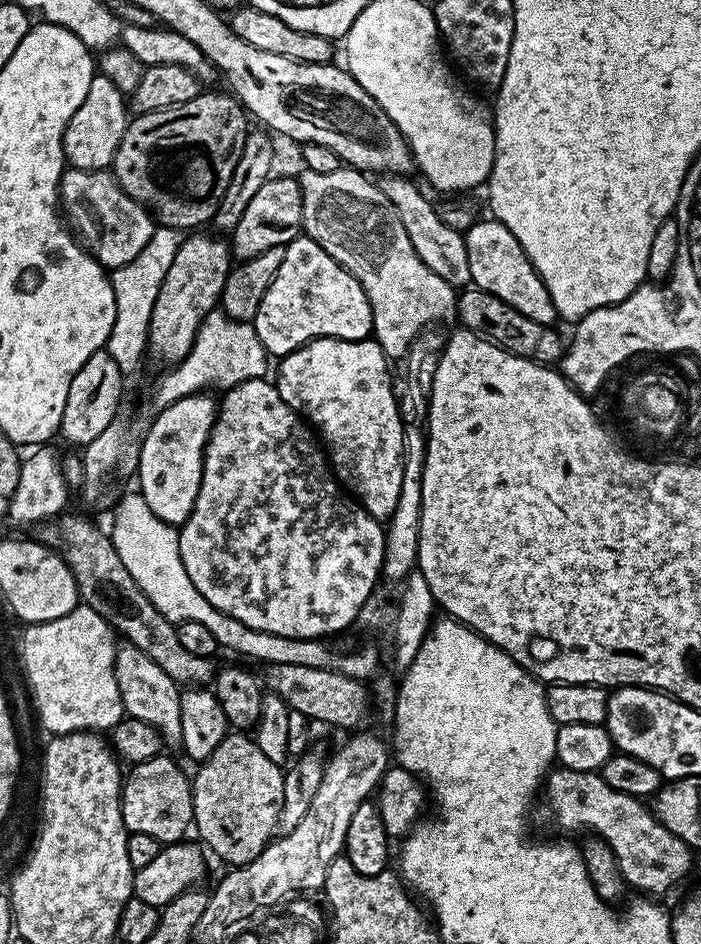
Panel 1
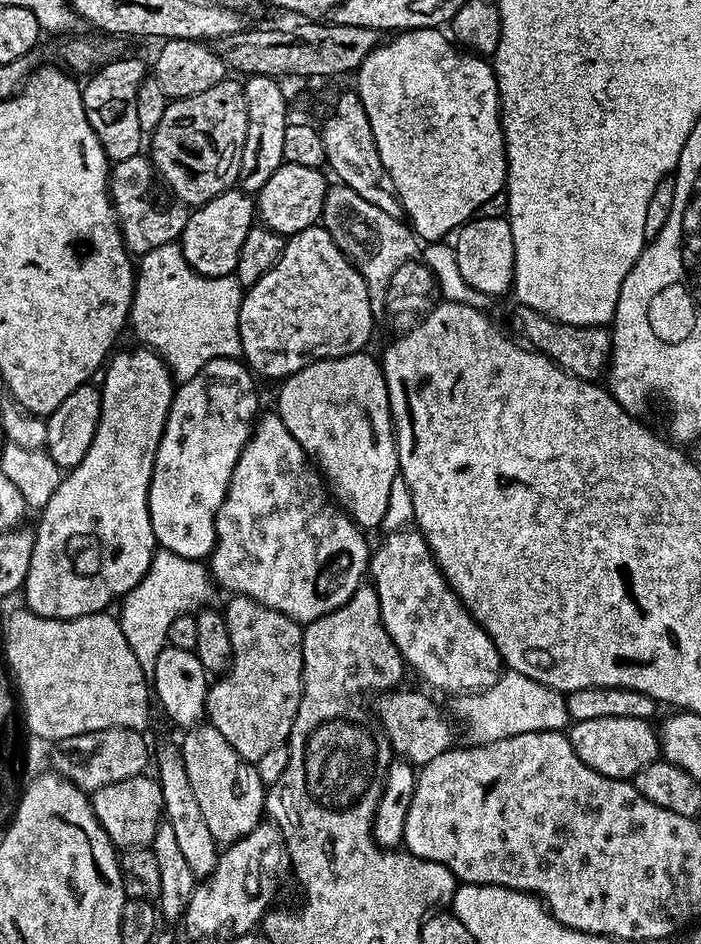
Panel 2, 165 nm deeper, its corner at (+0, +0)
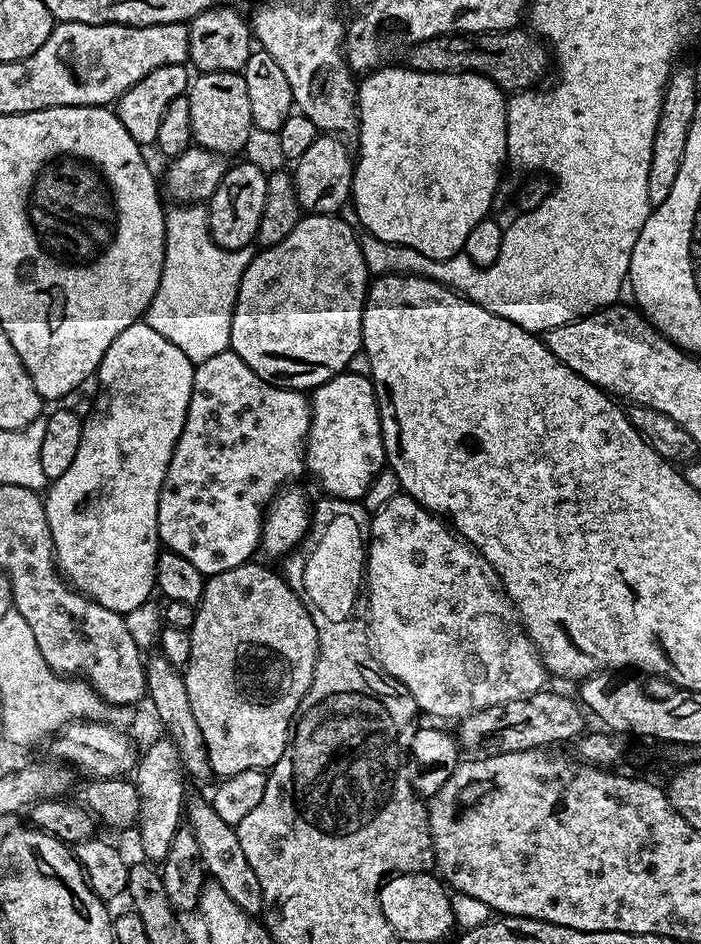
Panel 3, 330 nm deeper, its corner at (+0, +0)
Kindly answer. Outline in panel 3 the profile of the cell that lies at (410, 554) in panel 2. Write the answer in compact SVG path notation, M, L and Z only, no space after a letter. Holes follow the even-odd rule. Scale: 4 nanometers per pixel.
M407 494L396 495L385 504L375 509L368 530L368 559L366 561L366 591L368 594L368 623L370 625L370 643L376 653L376 659L385 672L389 672L398 682L402 682L404 691L411 694L421 713L429 712L432 716L441 716L444 720L459 722L465 716L478 710L486 710L490 706L502 706L502 702L514 702L518 698L526 698L530 694L541 691L545 687L546 669L536 647L528 636L524 623L515 604L508 593L498 583L498 577L483 556L461 538L435 512L428 511L414 497Z

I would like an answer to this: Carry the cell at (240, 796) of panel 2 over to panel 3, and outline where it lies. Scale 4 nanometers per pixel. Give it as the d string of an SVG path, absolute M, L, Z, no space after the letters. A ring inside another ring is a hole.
M163 654L148 656L146 660L145 678L148 683L147 699L154 702L158 710L158 718L164 726L167 739L174 742L180 755L180 763L185 773L196 780L204 780L213 775L210 758L206 754L206 742L202 742L202 730L198 730L198 721L194 718L194 710L190 707L190 698L186 695L186 682L181 669L176 668Z

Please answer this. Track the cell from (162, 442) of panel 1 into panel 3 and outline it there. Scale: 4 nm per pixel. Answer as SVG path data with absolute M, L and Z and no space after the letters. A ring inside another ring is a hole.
M234 351L223 352L206 362L195 365L193 374L193 394L190 398L189 410L186 414L185 425L182 426L181 436L177 440L176 449L170 458L169 469L166 470L165 482L161 488L158 498L158 534L160 543L169 552L182 554L186 562L198 566L198 570L204 573L205 577L218 574L222 570L234 570L234 566L242 566L257 555L260 546L260 532L264 529L264 513L268 511L276 493L285 486L291 485L300 475L306 472L306 449L308 447L308 431L312 425L312 405L309 397L303 391L291 388L280 388L276 384L267 384L238 354Z

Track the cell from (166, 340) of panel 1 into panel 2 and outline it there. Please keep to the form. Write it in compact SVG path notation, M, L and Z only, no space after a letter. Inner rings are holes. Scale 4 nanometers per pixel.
M229 190L189 211L186 230L182 230L178 243L186 262L198 275L230 276L238 266L238 250L242 250L242 242L246 242L246 234L253 227L253 197L246 192Z

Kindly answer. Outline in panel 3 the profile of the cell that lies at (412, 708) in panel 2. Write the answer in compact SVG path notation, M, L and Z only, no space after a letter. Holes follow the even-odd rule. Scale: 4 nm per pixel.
M541 690L526 698L502 702L502 706L490 706L486 710L465 716L454 728L454 735L461 749L481 748L481 753L497 756L514 754L518 750L551 749L553 746L560 746L563 740L575 741L585 731L585 713L581 705L573 697L572 701L560 692L548 691Z

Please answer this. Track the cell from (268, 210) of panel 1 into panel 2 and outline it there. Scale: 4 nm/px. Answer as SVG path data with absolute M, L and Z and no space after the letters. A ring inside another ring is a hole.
M281 164L278 170L274 170L274 174L270 174L266 186L255 193L254 208L258 213L259 223L285 238L313 227L320 220L324 199L330 187L329 181L324 181L323 174L319 168Z

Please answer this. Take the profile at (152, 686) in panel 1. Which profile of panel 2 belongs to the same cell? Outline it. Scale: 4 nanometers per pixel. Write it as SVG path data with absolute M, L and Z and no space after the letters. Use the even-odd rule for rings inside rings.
M179 743L164 744L157 752L155 749L154 776L160 781L162 790L163 819L174 830L176 841L182 855L186 858L186 863L190 865L190 870L194 870L198 878L207 878L218 862L220 852L214 834L210 834L210 825L198 806L198 798L194 798L194 790L190 787L190 777L186 774Z

